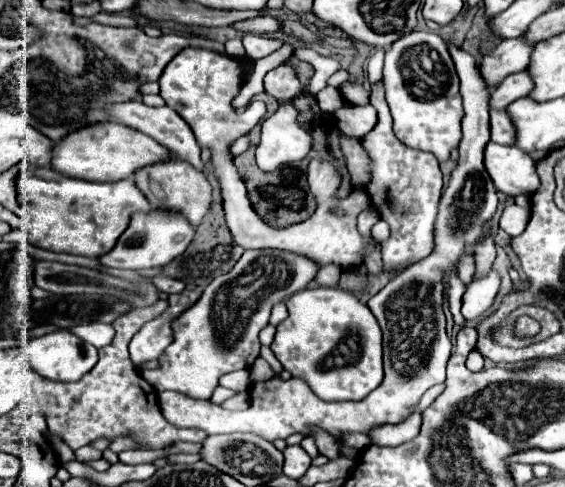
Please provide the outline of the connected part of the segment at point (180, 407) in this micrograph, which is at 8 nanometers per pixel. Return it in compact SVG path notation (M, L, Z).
M448 45L450 55L456 63L456 71L460 77L460 95L462 95L462 105L464 105L464 117L462 117L462 139L458 145L458 165L450 173L450 183L444 189L440 203L438 203L438 215L434 223L434 251L424 257L422 261L410 265L404 269L400 275L388 281L388 285L378 291L370 301L368 307L378 319L382 333L384 333L384 381L380 387L376 387L366 399L362 401L322 401L314 391L308 387L306 381L292 377L290 381L282 379L268 379L264 383L254 383L250 389L250 407L246 411L228 411L212 401L198 401L192 397L186 397L182 393L172 393L172 391L162 391L160 393L160 411L164 419L178 428L197 428L206 431L208 435L218 435L218 433L254 433L260 435L268 441L274 439L286 439L292 433L304 433L308 435L310 425L318 425L338 437L344 431L360 431L366 433L376 425L382 423L398 423L410 415L410 407L420 401L420 397L436 383L444 383L446 379L446 361L452 351L452 343L446 335L446 319L442 311L442 299L444 299L444 277L448 273L456 273L458 261L464 255L464 249L468 245L476 245L484 239L484 225L486 221L492 219L498 207L498 197L496 197L496 187L484 167L484 147L490 141L490 125L488 125L488 95L490 91L482 83L482 77L478 77L478 67L476 61L470 53Z

